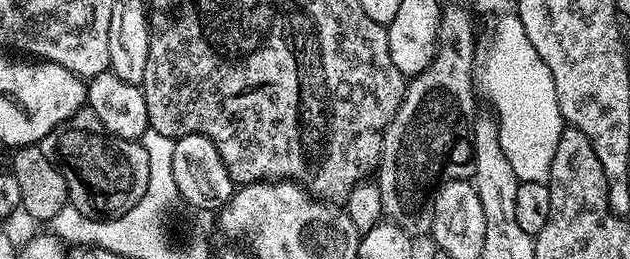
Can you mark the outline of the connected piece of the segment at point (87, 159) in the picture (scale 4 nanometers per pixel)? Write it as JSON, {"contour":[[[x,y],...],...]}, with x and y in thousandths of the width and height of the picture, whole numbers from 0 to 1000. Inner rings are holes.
{"contour":[[[141,421],[122,429],[65,544],[70,606],[95,653],[108,714],[108,784],[149,846],[184,842],[210,807],[235,730],[235,595],[210,537],[170,521],[159,452]]]}

